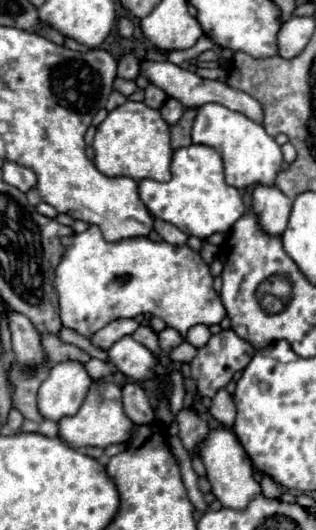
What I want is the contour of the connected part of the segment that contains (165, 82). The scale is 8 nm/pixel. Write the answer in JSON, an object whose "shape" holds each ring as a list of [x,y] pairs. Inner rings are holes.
{"shape":[[[142,61],[140,67],[142,67],[142,71],[144,71],[144,75],[146,75],[146,79],[150,83],[164,89],[168,93],[168,97],[176,97],[188,109],[194,109],[194,107],[198,109],[198,107],[202,107],[206,103],[220,103],[220,105],[224,105],[224,107],[228,107],[232,111],[244,113],[248,119],[252,119],[256,123],[262,123],[262,107],[260,107],[260,103],[254,97],[250,97],[248,93],[244,93],[244,91],[232,89],[230,85],[226,85],[222,81],[202,79],[196,73],[192,73],[188,69],[182,69],[182,67],[178,67],[174,63],[168,63],[168,61],[158,61],[158,63],[156,61]]]}

